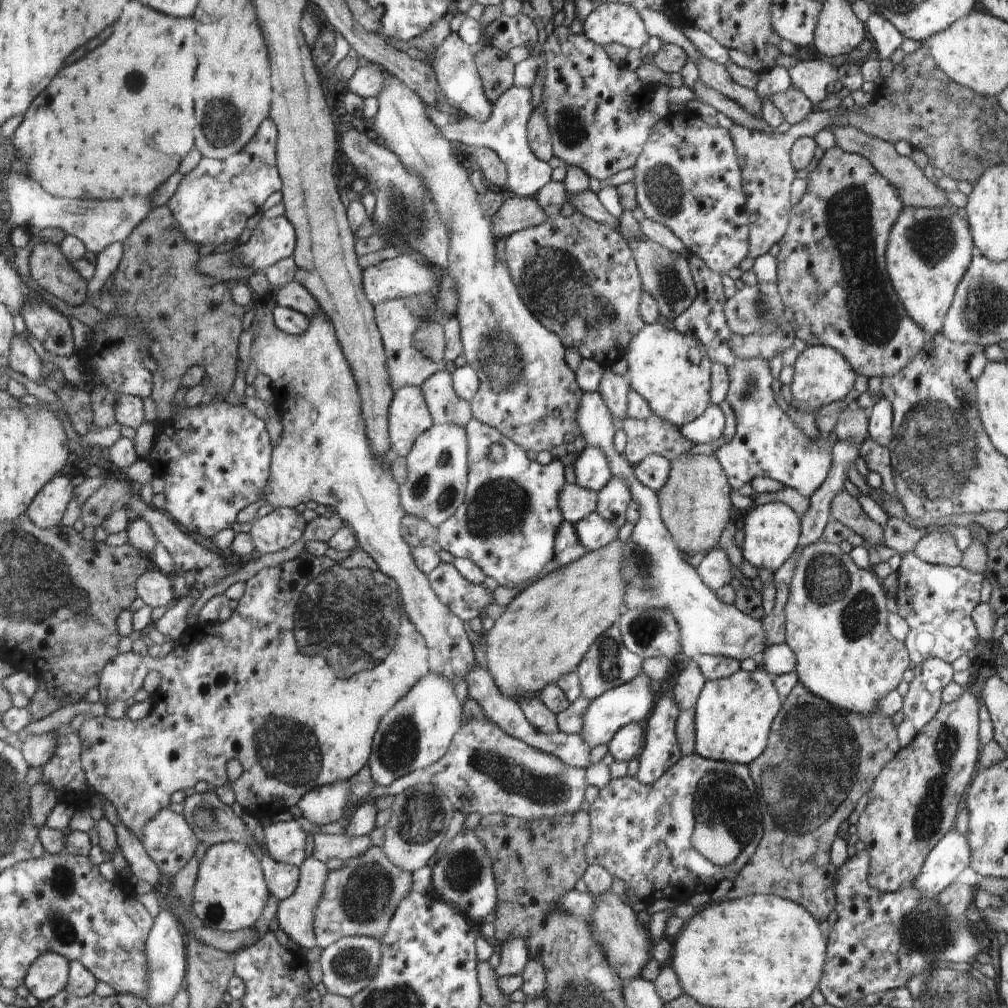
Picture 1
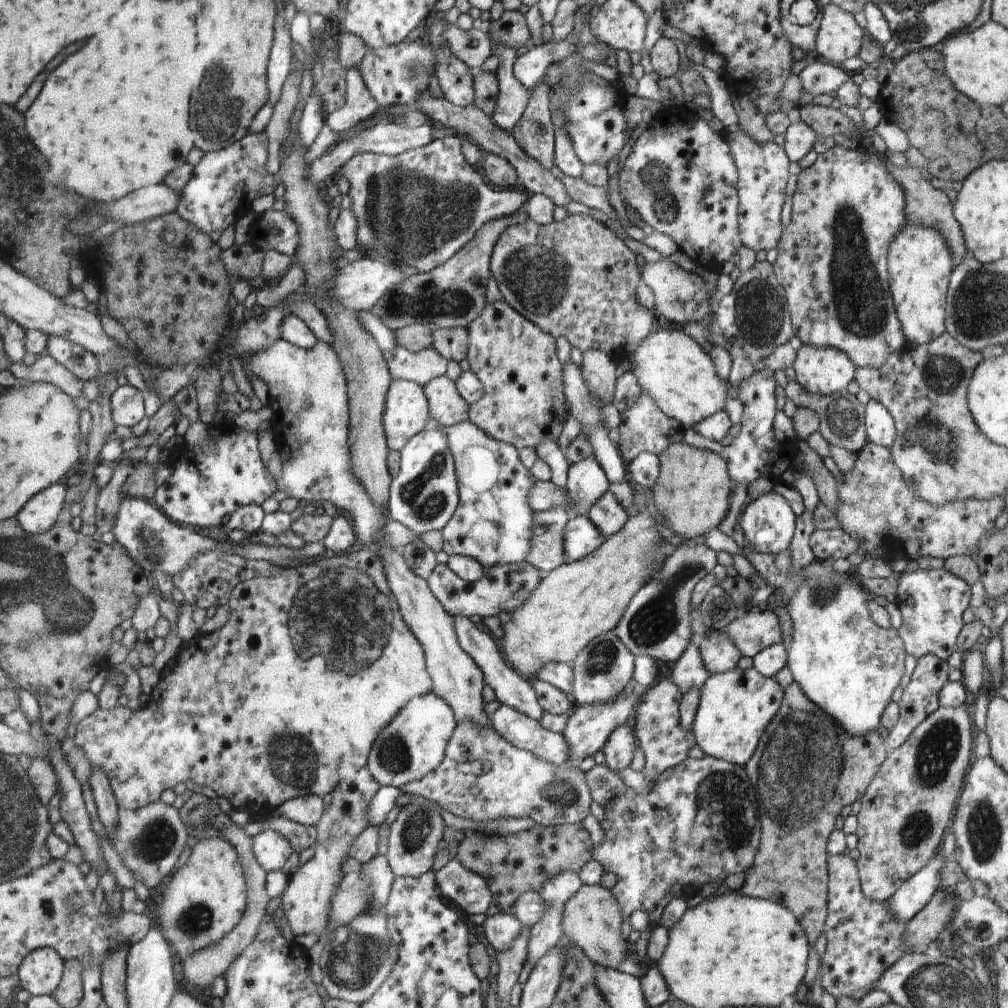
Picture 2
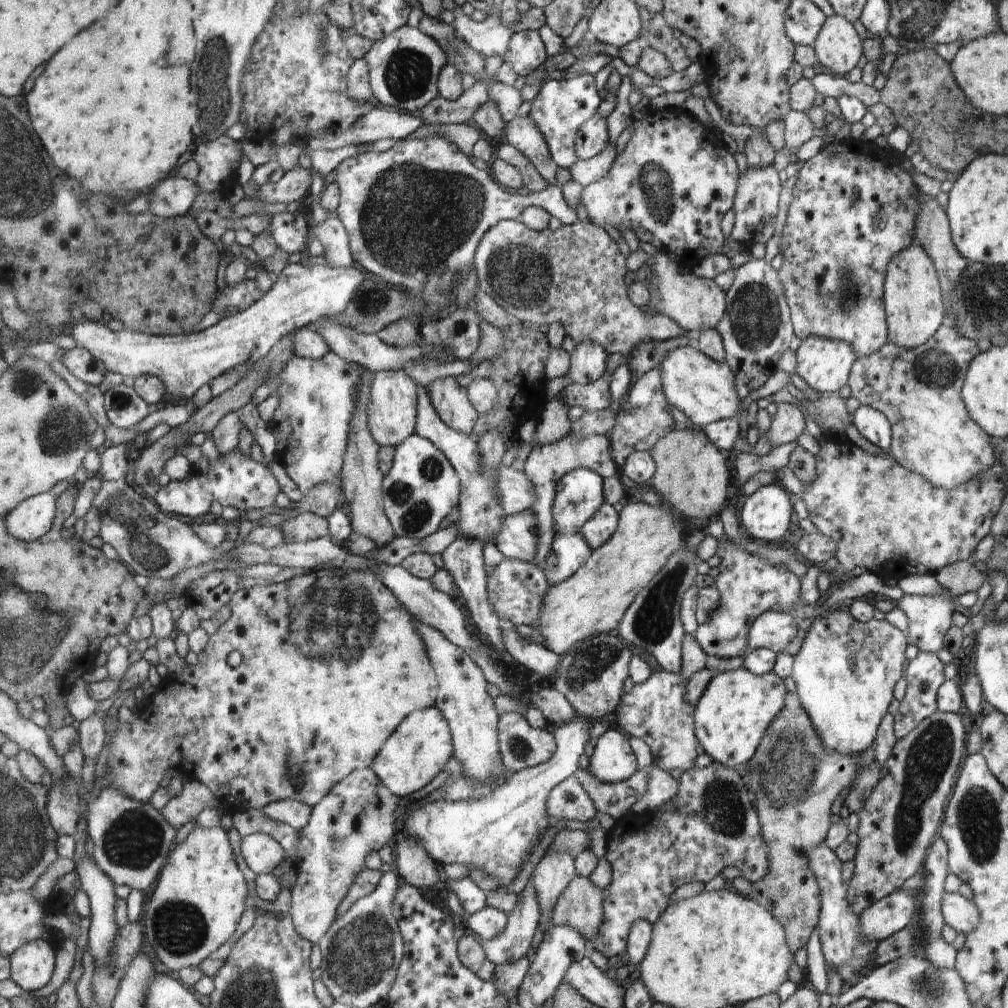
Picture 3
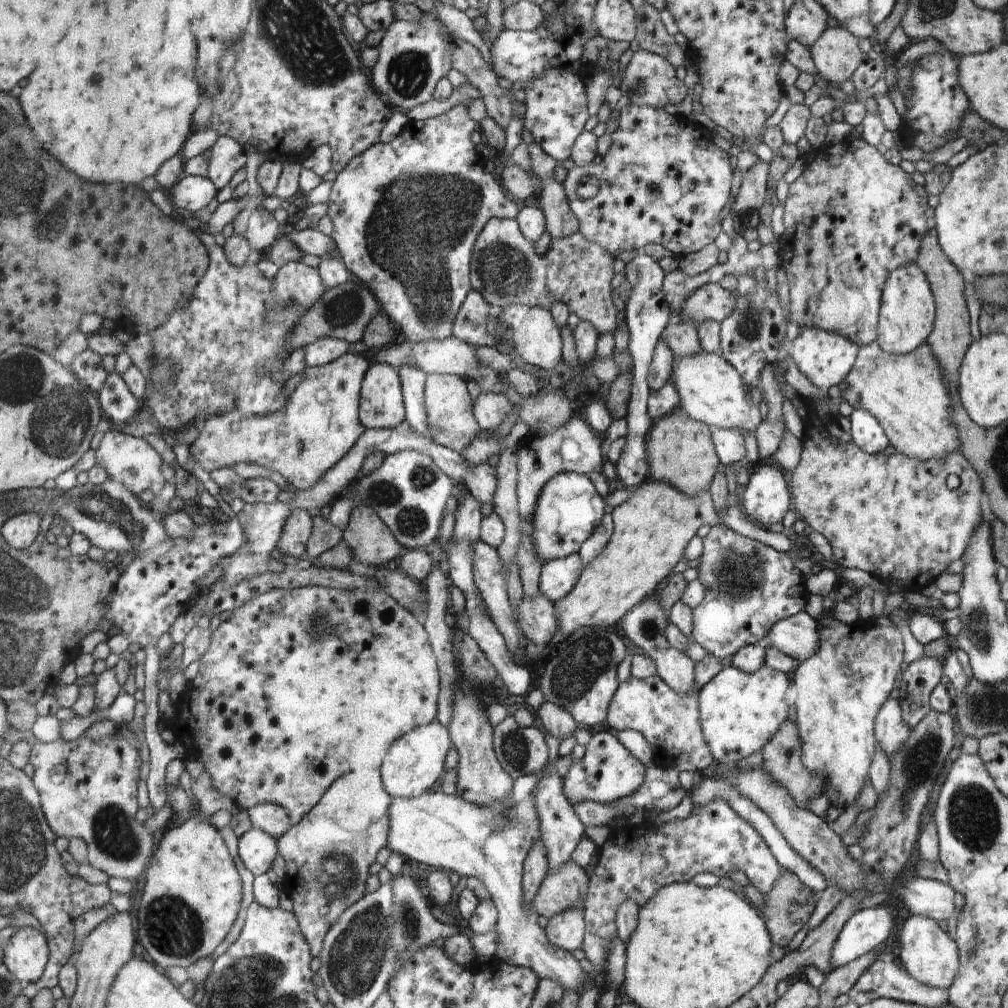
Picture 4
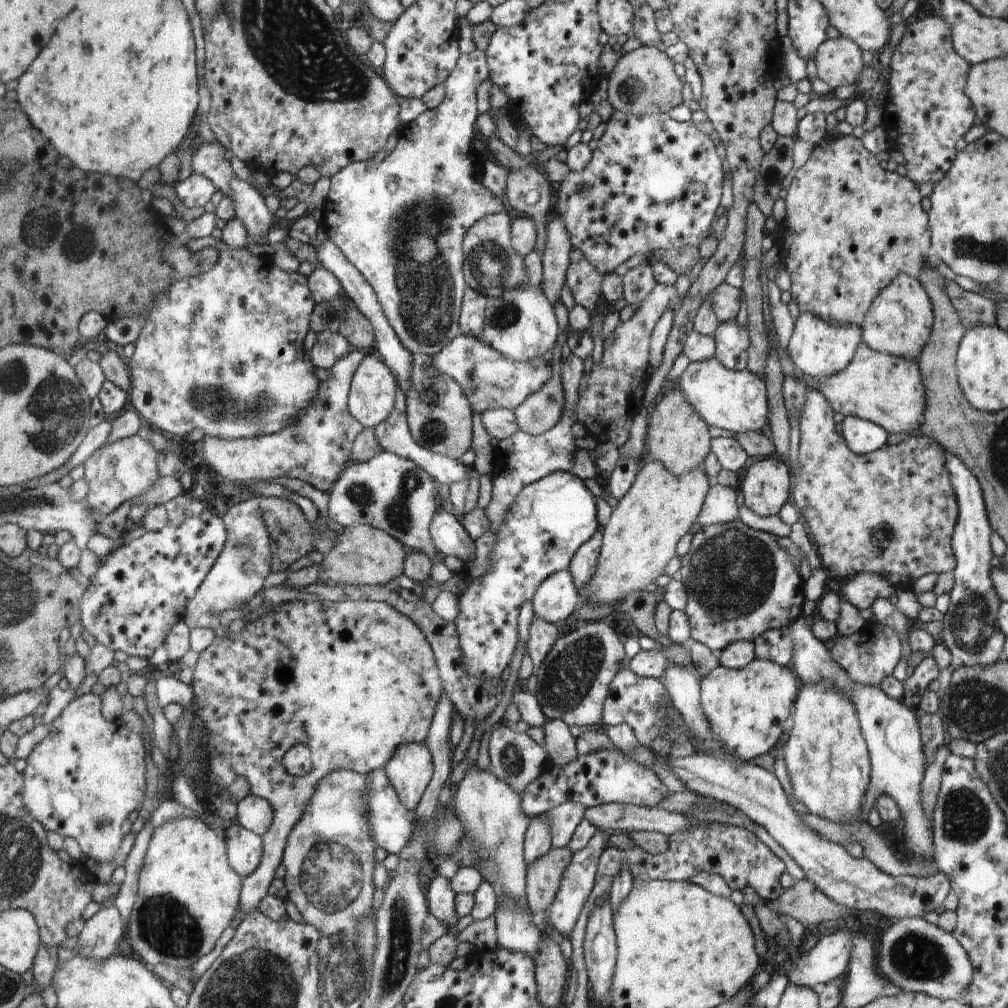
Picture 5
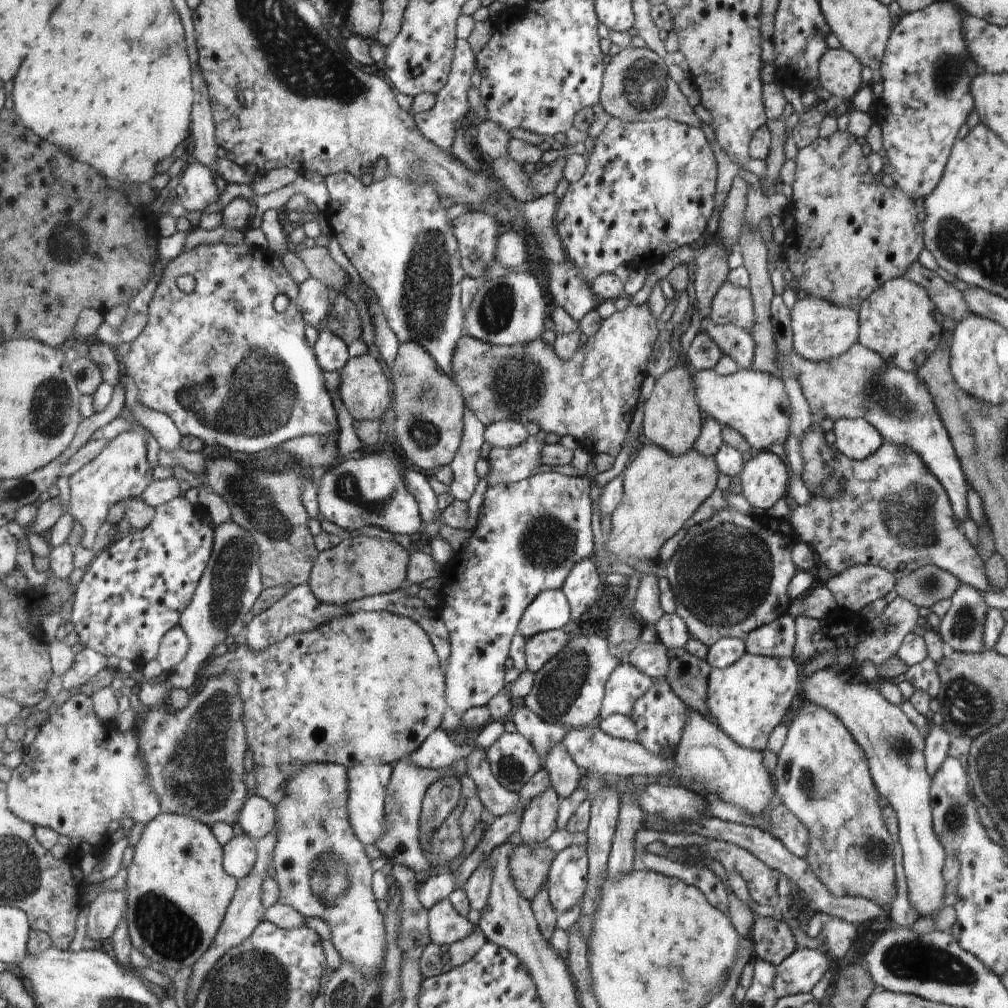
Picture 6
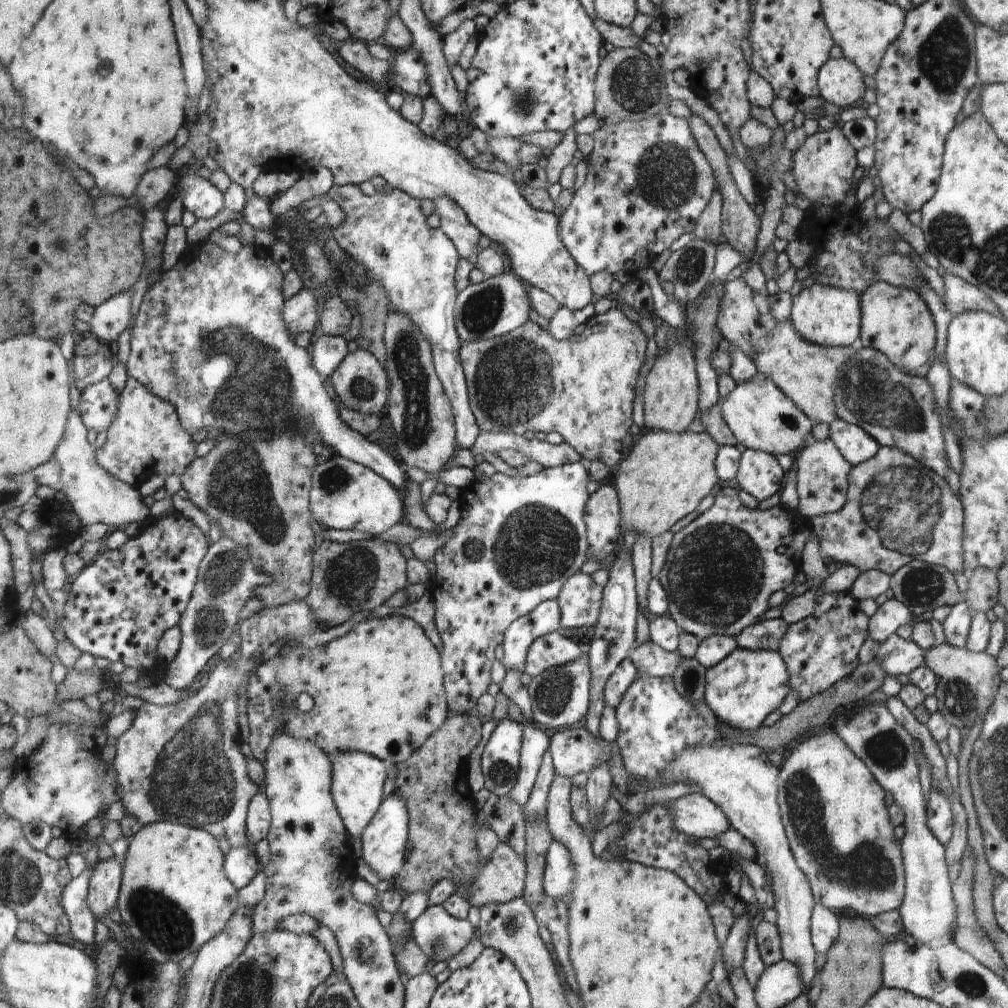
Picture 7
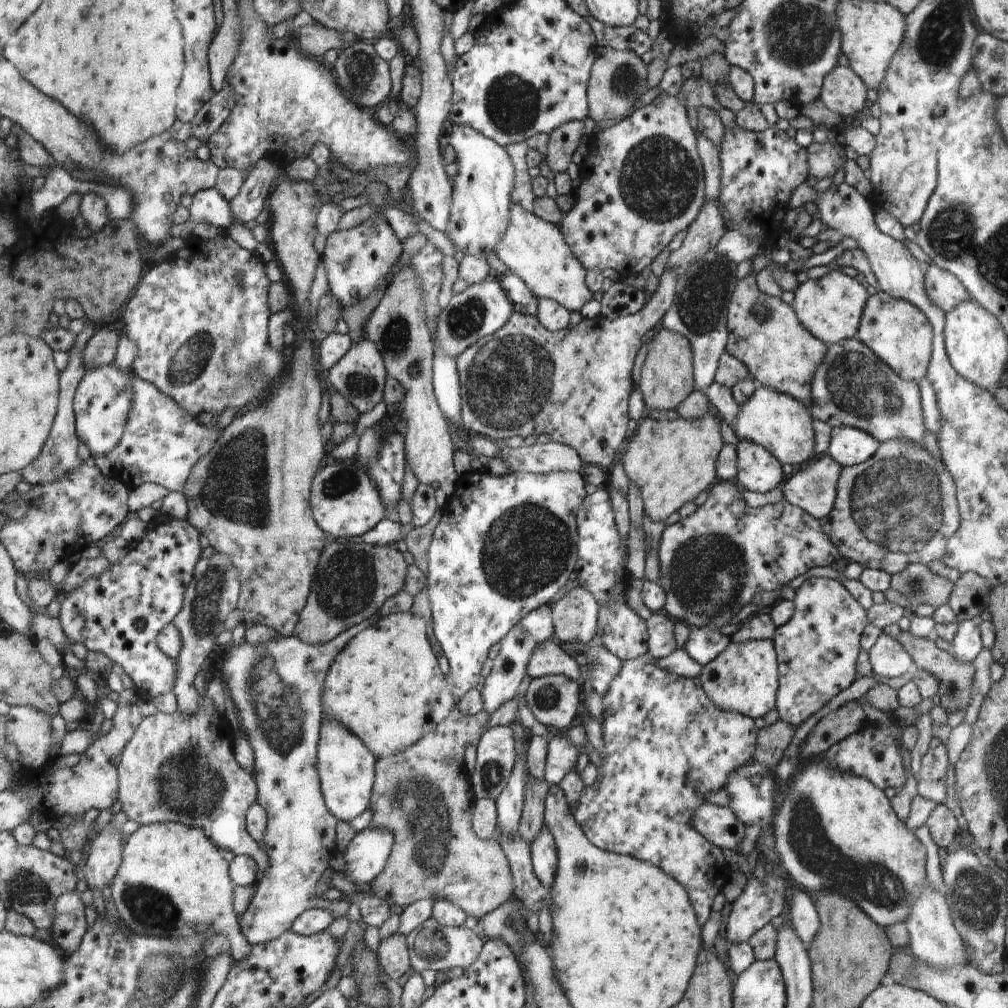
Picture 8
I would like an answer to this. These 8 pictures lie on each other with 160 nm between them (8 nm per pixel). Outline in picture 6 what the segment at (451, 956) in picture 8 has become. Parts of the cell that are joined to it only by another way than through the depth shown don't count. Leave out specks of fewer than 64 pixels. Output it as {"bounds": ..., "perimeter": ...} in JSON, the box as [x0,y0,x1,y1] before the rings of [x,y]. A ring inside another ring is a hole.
{"bounds":[427,898,474,947],"perimeter":[[[448,898],[442,899],[430,908],[427,925],[430,943],[439,947],[448,946],[466,938],[474,929],[467,918],[461,917],[454,910]]]}

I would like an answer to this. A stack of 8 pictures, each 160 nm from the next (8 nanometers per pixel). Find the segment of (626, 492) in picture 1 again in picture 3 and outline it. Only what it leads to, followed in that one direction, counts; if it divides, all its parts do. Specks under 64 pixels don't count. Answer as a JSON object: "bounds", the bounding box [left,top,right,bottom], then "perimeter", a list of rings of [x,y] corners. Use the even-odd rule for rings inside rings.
{"bounds":[579,504,619,550],"perimeter":[[[604,504],[597,510],[579,530],[588,546],[594,550],[610,540],[615,533],[619,512],[611,504]]]}

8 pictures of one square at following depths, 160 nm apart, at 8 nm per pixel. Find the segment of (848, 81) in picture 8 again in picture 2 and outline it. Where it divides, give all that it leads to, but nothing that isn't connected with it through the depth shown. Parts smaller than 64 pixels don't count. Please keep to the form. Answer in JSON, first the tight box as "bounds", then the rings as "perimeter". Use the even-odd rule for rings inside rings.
{"bounds":[816,2,862,64],"perimeter":[[[831,2],[823,7],[816,49],[826,62],[842,64],[846,58],[857,56],[861,49],[862,36],[862,28],[842,7]]]}

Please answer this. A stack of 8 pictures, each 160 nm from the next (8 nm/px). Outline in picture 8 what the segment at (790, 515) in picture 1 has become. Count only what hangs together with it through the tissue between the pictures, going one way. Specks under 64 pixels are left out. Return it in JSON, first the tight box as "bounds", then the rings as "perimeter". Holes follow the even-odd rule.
{"bounds":[737,440,782,493],"perimeter":[[[739,440],[737,445],[737,480],[748,491],[766,493],[782,482],[780,460],[756,442]]]}

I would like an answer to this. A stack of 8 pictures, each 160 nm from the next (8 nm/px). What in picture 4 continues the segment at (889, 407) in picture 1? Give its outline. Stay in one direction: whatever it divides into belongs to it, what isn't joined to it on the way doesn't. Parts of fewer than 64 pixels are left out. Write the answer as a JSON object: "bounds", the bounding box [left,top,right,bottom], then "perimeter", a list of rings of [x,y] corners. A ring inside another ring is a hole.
{"bounds":[846,409,889,454],"perimeter":[[[854,409],[846,420],[853,441],[865,452],[876,454],[889,445],[889,437],[878,419],[868,411]]]}

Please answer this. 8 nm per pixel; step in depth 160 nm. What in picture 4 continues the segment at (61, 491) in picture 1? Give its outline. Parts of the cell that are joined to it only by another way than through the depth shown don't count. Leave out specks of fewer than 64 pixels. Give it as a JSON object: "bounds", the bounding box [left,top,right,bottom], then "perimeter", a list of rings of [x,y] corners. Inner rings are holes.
{"bounds":[1,513,41,549],"perimeter":[[[26,513],[10,518],[1,531],[15,549],[29,549],[41,535],[40,526],[41,515]]]}

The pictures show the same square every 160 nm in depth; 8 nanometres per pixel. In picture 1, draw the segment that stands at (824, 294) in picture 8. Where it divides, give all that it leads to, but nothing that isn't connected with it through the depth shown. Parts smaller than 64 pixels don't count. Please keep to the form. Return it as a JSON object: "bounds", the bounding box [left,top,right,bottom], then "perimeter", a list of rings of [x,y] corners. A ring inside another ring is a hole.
{"bounds":[792,345,856,414],"perimeter":[[[811,345],[799,353],[792,380],[792,400],[796,410],[816,414],[835,401],[842,401],[853,390],[856,372],[852,364],[832,347]]]}

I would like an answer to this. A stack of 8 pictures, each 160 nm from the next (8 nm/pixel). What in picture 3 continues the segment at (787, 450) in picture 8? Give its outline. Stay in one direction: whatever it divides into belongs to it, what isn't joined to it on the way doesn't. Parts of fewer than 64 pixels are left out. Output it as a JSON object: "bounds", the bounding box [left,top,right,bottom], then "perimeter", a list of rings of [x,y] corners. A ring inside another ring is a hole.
{"bounds":[660,345,741,428],"perimeter":[[[686,345],[668,353],[660,363],[660,370],[667,401],[684,412],[691,426],[702,428],[714,421],[734,419],[739,413],[741,400],[737,395],[735,376],[725,360],[715,361],[700,349]]]}

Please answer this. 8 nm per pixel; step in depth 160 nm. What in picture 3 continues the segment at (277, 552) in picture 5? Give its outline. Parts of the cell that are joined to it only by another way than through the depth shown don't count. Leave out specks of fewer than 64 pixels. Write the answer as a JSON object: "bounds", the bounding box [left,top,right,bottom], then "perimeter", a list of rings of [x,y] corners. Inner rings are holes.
{"bounds":[281,513,329,544],"perimeter":[[[300,513],[295,517],[288,517],[281,530],[285,536],[285,544],[303,543],[328,536],[329,521],[314,513]]]}

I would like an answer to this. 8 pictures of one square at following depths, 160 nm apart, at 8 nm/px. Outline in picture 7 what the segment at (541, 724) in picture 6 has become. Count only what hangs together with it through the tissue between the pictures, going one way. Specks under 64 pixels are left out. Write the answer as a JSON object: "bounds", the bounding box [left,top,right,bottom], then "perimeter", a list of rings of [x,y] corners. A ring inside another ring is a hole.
{"bounds":[508,726,549,814],"perimeter":[[[523,726],[519,769],[514,786],[508,794],[519,804],[523,814],[523,806],[528,802],[530,793],[536,786],[538,774],[540,774],[542,755],[548,748],[549,738],[543,730]]]}

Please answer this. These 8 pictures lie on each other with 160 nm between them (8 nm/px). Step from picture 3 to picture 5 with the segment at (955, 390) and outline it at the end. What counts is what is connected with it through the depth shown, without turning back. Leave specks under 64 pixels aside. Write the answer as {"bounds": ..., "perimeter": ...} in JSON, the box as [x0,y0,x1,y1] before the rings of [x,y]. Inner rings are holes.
{"bounds":[816,341,928,435],"perimeter":[[[861,341],[861,344],[857,346],[856,354],[850,365],[841,370],[840,373],[834,373],[833,376],[819,379],[819,386],[816,390],[820,391],[829,400],[835,413],[840,412],[844,416],[854,415],[866,419],[888,432],[894,432],[894,434],[903,432],[908,435],[919,435],[920,426],[924,424],[926,408],[928,408],[928,392],[926,392],[917,360],[874,351],[864,341]]]}

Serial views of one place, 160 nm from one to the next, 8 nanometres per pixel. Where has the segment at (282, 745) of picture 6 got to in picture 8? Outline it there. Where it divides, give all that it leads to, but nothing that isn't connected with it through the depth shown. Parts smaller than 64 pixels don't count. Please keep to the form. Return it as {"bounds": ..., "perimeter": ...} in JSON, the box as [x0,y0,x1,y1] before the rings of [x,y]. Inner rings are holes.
{"bounds":[323,611,453,759],"perimeter":[[[410,611],[380,617],[379,622],[370,624],[353,637],[353,641],[341,651],[329,670],[325,679],[323,701],[325,720],[342,724],[377,759],[393,757],[415,745],[426,734],[433,733],[453,712],[453,692],[448,690],[447,681],[444,680],[436,656],[428,644],[424,618],[418,618]]]}

